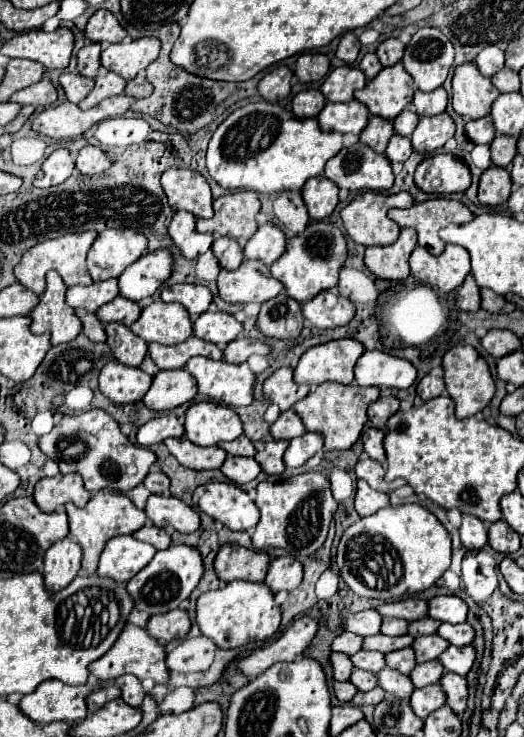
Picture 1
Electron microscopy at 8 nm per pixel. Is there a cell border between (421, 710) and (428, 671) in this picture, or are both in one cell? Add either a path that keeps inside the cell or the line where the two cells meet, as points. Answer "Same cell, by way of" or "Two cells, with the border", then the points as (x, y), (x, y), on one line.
Two cells, with the border (414, 689), (424, 688), (425, 686), (430, 686), (431, 684), (438, 684)

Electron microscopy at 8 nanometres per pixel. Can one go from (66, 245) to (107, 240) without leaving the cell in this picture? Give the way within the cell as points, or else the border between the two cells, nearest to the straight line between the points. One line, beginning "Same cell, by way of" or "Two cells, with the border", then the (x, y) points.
Two cells, with the border (93, 282), (87, 268), (86, 259), (93, 242), (97, 239), (98, 233)

